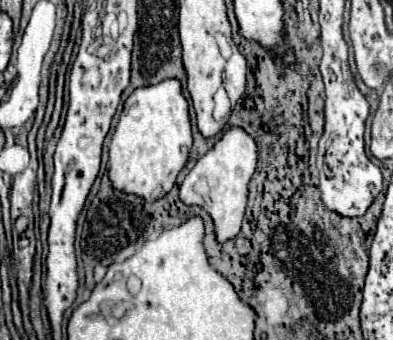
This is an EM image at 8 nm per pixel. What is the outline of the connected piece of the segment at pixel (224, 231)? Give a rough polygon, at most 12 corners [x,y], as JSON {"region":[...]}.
{"region":[[230,128],[180,184],[216,240],[242,226],[256,170],[250,134]]}

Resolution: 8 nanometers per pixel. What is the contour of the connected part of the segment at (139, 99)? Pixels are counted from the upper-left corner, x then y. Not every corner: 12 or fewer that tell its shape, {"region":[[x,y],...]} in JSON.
{"region":[[178,80],[134,90],[110,140],[116,190],[164,198],[192,148]]}

